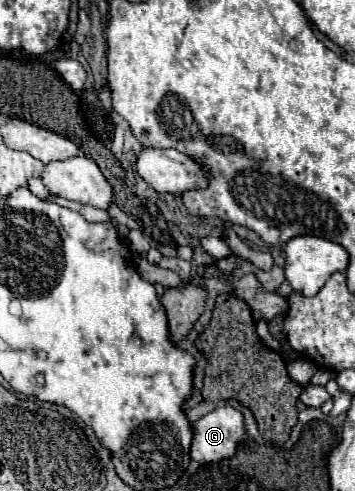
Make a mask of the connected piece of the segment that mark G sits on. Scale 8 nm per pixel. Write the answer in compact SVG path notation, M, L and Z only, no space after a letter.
M230 406L216 408L192 424L190 458L200 464L230 458L244 438L244 418Z

